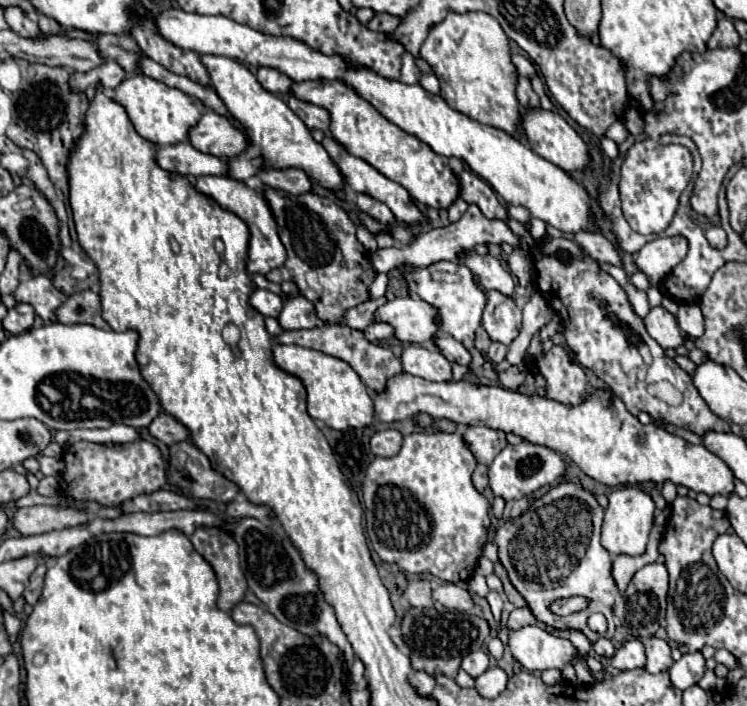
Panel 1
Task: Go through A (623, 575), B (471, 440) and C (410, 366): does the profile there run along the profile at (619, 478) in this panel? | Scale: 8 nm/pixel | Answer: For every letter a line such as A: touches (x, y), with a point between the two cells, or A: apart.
A: apart
B: touches (486, 426)
C: touches (425, 378)

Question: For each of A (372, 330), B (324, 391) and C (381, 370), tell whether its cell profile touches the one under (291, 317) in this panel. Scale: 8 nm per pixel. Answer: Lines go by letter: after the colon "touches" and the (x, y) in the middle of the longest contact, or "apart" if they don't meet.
A: apart
B: apart
C: touches (303, 329)

